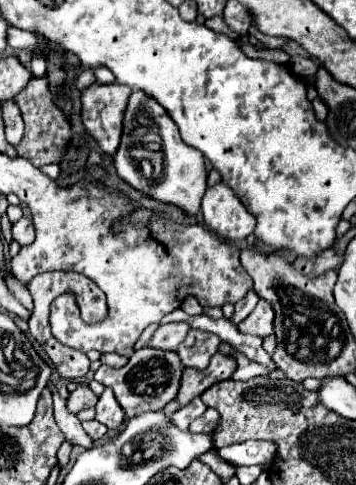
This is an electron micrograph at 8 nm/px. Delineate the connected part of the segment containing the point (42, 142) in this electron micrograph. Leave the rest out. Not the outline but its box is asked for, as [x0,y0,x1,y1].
[16,77,72,167]

